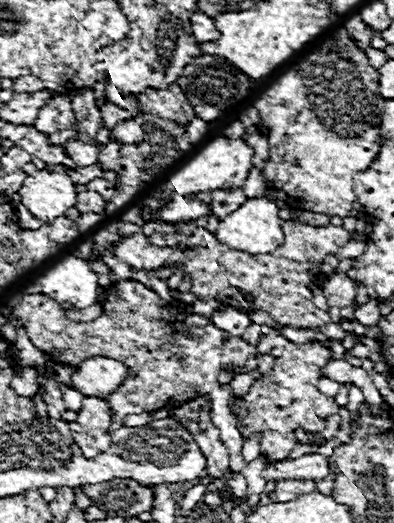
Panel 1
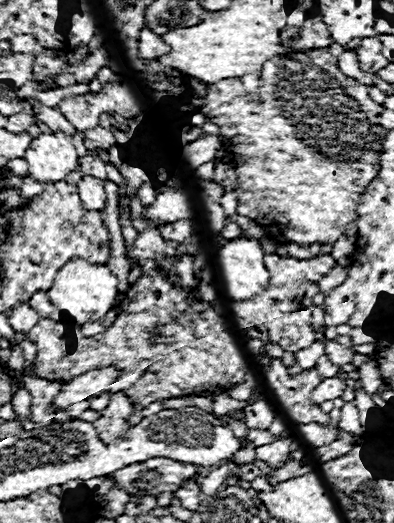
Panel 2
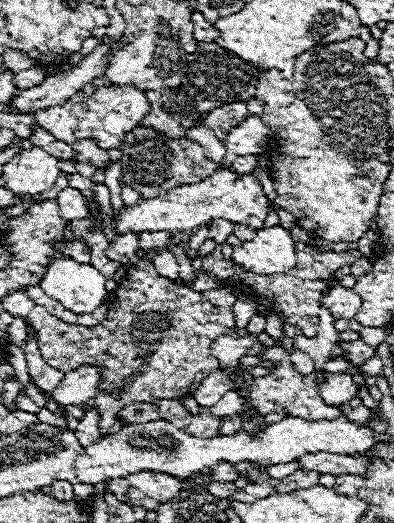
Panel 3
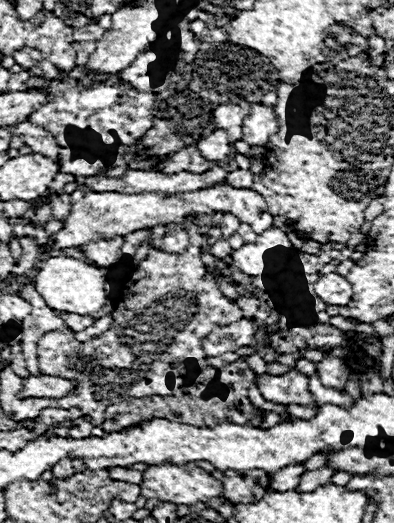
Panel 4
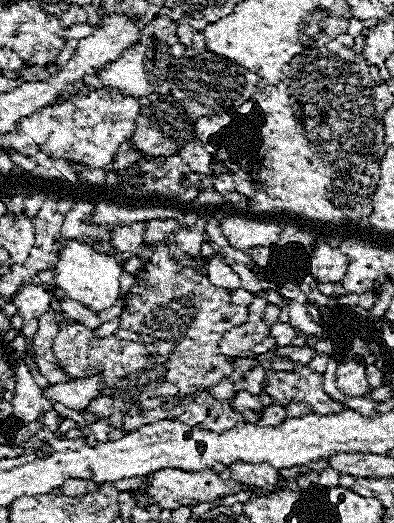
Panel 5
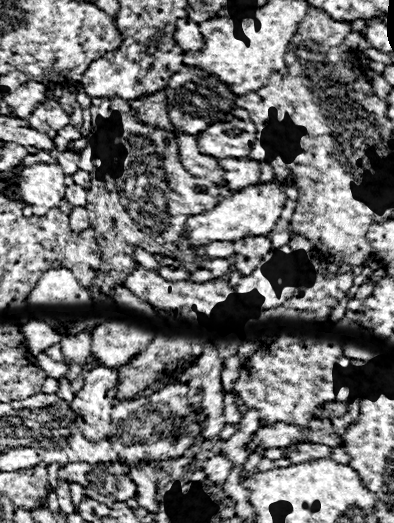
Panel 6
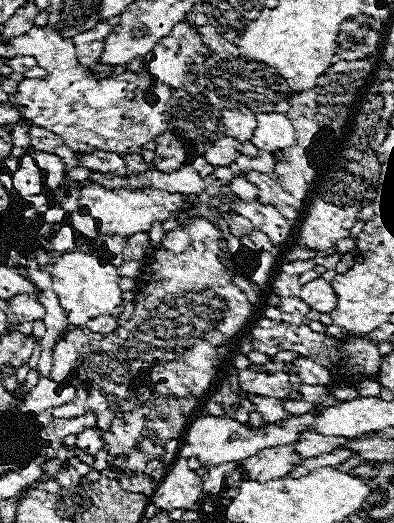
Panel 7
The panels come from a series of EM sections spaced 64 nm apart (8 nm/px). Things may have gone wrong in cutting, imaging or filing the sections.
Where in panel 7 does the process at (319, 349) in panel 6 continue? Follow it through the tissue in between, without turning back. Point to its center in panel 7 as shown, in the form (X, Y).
(270, 385)

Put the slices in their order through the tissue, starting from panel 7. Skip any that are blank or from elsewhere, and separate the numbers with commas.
7, 4, 5, 3, 2, 1, 6

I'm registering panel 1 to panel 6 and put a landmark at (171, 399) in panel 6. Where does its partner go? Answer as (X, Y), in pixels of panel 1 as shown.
(173, 426)

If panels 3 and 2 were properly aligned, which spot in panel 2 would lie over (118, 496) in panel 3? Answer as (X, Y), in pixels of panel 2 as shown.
(140, 483)

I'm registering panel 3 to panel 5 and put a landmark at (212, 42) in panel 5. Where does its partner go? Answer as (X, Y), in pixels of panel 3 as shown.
(226, 37)

